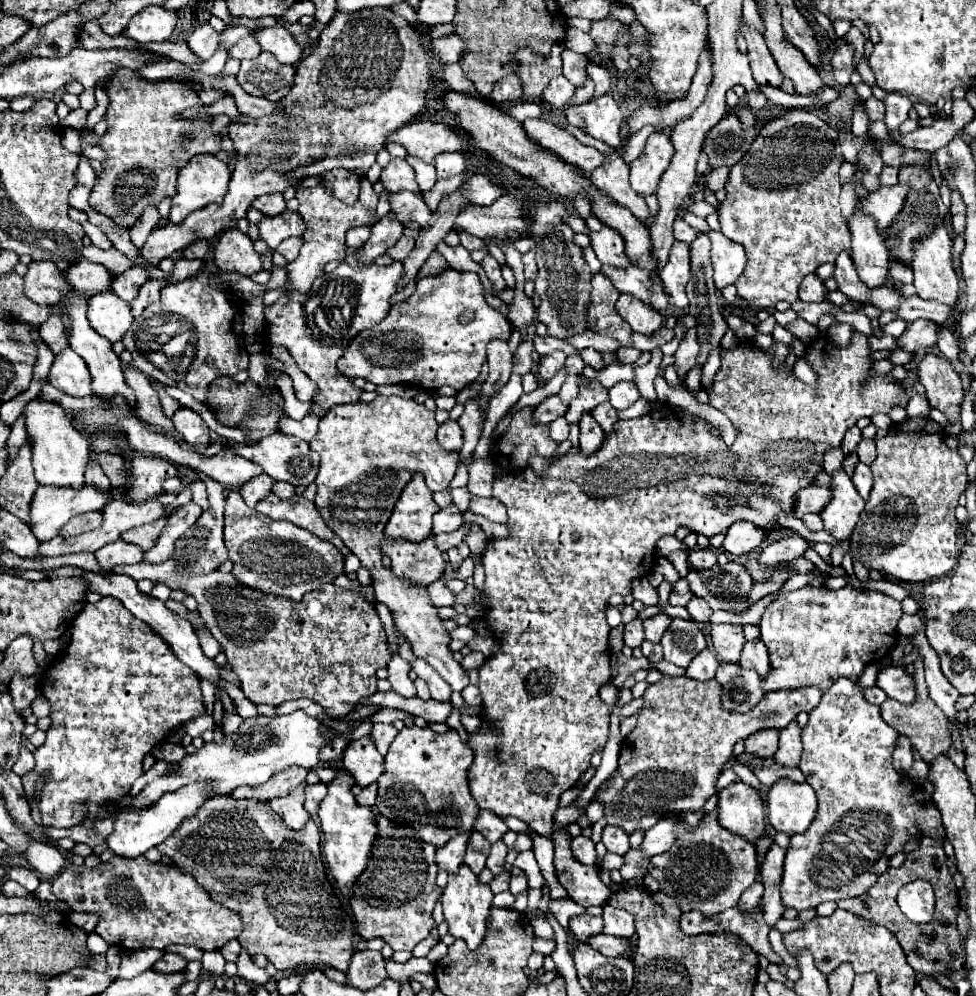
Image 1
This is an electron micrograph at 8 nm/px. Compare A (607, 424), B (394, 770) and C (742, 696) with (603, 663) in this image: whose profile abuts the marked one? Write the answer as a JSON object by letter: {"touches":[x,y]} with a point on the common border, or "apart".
{"A":{"touches":[613,429]},"B":{"touches":[467,778]},"C":"apart"}

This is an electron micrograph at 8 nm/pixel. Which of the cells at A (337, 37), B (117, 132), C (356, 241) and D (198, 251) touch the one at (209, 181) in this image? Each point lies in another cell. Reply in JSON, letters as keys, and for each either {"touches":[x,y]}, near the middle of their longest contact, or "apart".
{"A":{"touches":[206,205]},"B":{"touches":[185,165]},"C":"apart","D":"apart"}

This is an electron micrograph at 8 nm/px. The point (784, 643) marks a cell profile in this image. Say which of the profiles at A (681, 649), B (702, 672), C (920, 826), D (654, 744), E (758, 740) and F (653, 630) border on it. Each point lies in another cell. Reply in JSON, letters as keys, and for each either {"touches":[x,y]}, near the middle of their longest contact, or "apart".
{"A":"apart","B":"apart","C":{"touches":[850,677]},"D":{"touches":[796,688]},"E":"apart","F":"apart"}

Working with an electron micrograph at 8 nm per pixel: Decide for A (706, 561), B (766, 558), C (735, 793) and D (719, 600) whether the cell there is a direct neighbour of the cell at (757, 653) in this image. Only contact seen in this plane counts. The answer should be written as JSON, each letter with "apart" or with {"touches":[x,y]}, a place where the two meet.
{"A":"apart","B":"apart","C":"apart","D":"apart"}

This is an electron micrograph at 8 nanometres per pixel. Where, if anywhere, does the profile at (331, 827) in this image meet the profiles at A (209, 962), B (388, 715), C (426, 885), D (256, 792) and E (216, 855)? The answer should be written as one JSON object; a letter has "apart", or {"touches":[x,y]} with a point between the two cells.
{"A":"apart","B":"apart","C":{"touches":[369,854]},"D":"apart","E":{"touches":[322,855]}}

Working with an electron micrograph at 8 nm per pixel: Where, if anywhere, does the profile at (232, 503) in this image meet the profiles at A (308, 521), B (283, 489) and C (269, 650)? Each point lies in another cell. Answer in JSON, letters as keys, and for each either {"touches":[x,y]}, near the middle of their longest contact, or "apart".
{"A":{"touches":[301,527]},"B":"apart","C":{"touches":[277,596]}}

